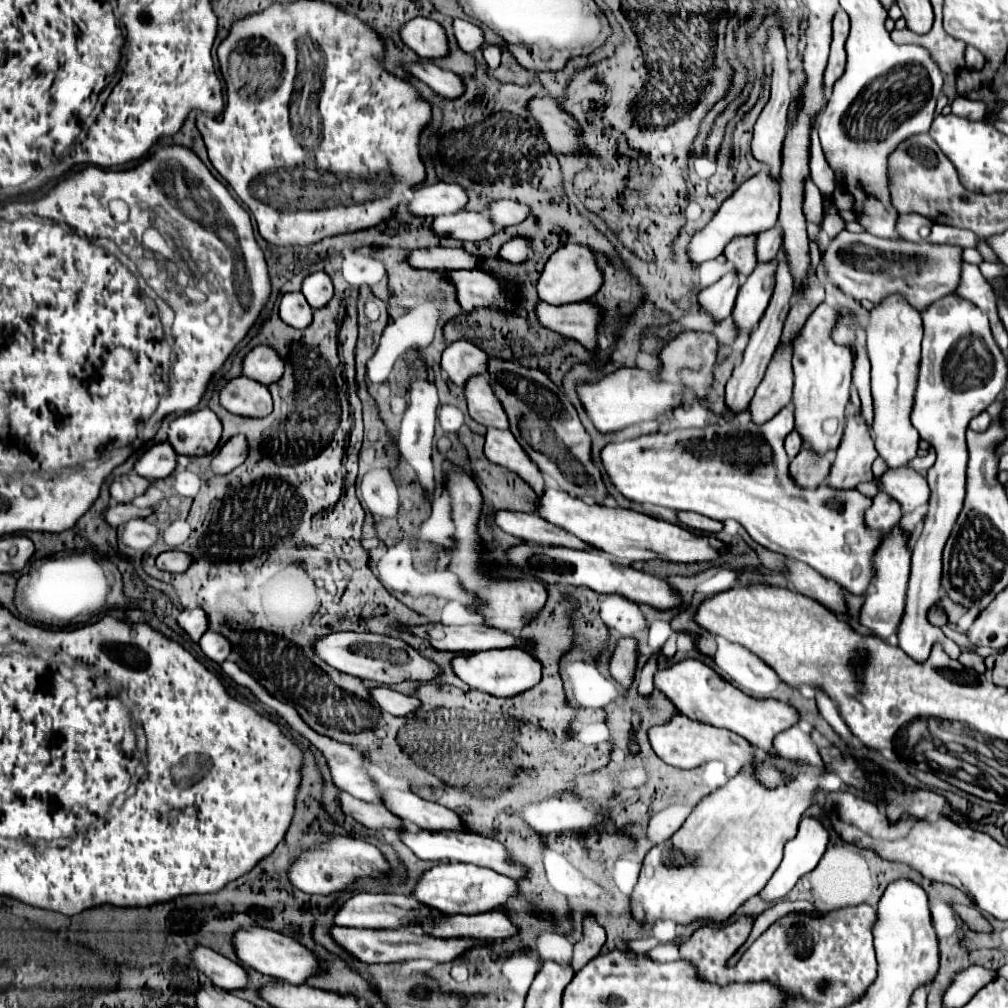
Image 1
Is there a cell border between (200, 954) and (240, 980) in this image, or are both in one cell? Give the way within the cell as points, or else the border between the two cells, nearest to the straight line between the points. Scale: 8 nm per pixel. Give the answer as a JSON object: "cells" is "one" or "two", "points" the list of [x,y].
{"cells":"one","points":[[220,966]]}

